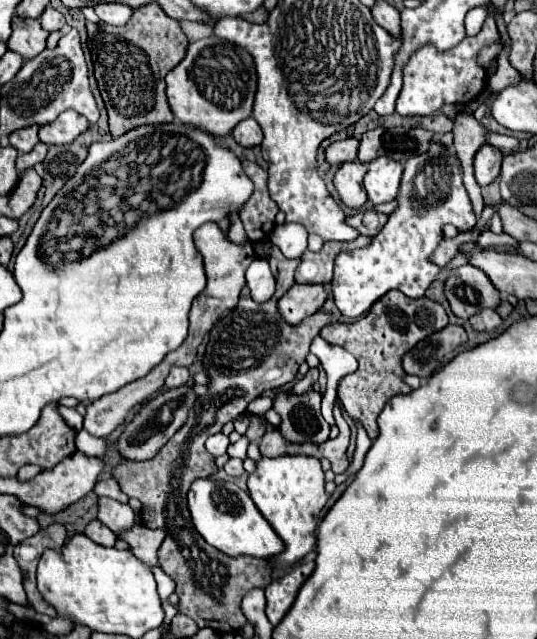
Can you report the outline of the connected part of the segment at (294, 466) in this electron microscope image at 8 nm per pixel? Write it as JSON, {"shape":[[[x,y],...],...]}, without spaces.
{"shape":[[[280,455],[274,459],[258,459],[256,471],[248,477],[248,491],[264,519],[280,533],[286,549],[278,555],[276,567],[288,567],[308,555],[316,537],[314,531],[318,527],[320,511],[328,501],[328,493],[324,489],[324,471],[318,459],[306,455]]]}

